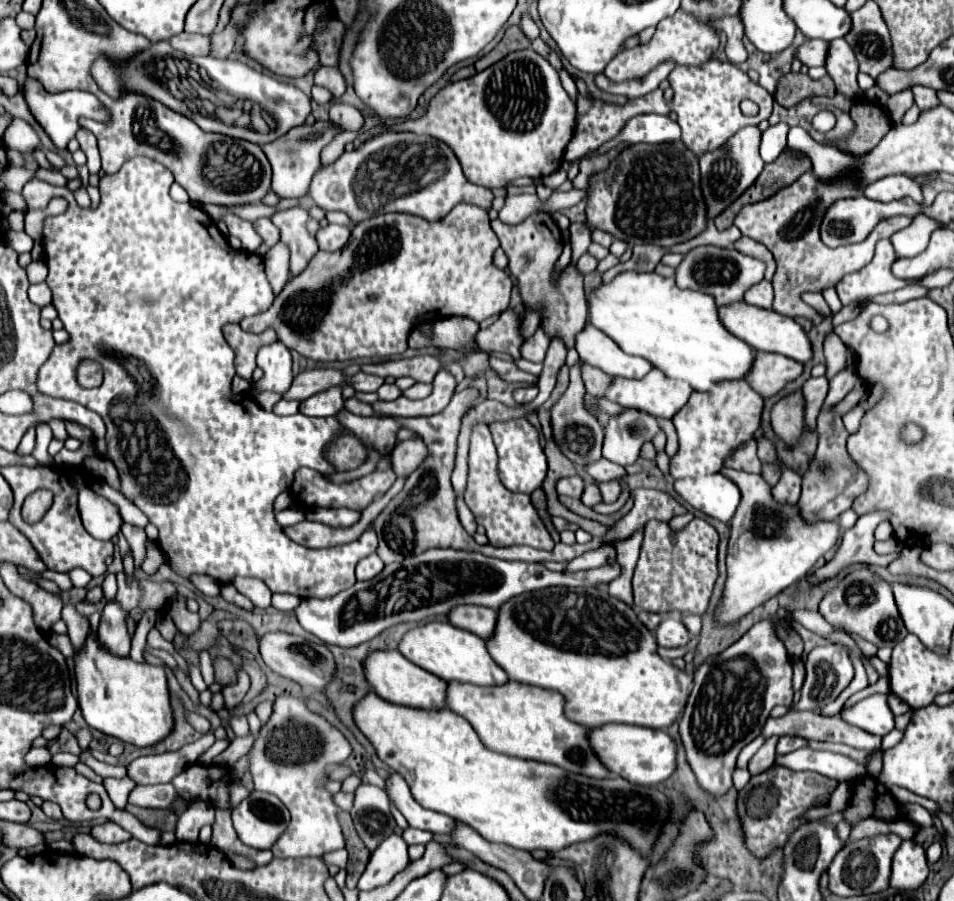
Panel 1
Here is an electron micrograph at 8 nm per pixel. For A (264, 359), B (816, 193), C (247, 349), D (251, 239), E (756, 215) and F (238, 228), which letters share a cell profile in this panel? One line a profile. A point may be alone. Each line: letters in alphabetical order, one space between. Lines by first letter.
A
B E
C
D F

